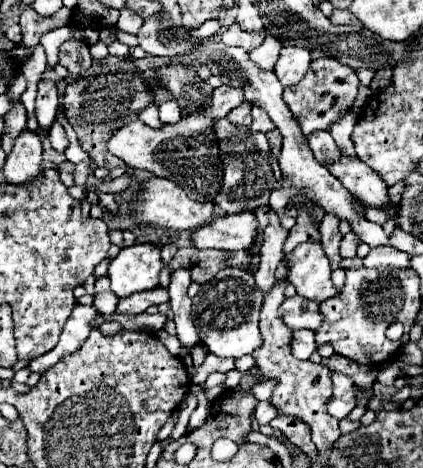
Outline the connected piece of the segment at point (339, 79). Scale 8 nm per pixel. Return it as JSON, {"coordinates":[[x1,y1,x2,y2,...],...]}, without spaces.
{"coordinates":[[322,56,310,62,306,76,296,86,284,88,284,102,290,108,290,112,294,114,294,120,298,122,306,142,312,132,330,130,330,126,336,120,340,120,342,116,350,112,354,98,358,94,358,86,360,86,360,80,352,68,340,64,334,58]]}

